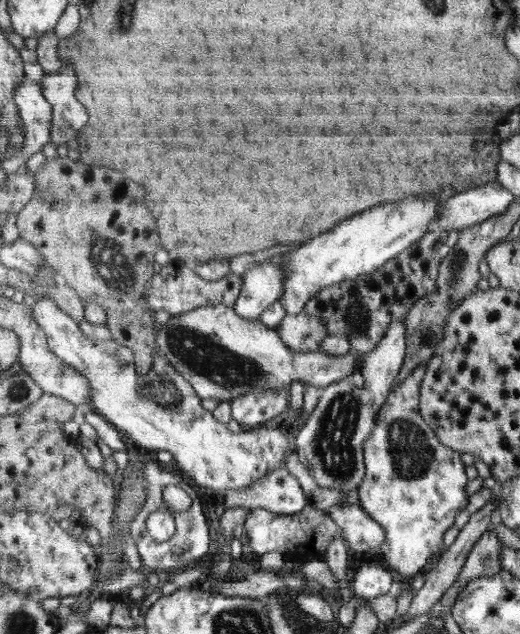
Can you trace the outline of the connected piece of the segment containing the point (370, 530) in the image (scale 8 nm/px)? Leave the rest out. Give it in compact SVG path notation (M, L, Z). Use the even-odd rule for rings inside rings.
M359 503L350 506L334 504L330 508L330 515L343 529L343 539L351 551L375 552L380 550L387 540L384 527L366 513Z

